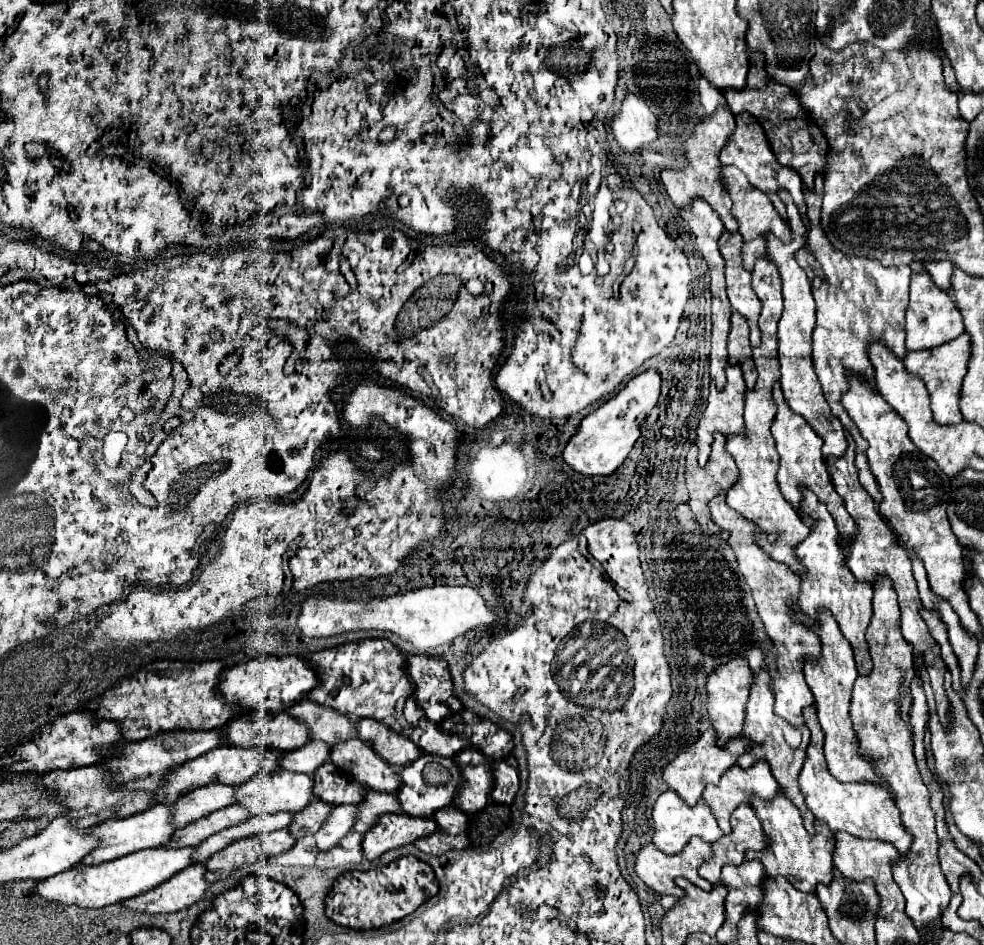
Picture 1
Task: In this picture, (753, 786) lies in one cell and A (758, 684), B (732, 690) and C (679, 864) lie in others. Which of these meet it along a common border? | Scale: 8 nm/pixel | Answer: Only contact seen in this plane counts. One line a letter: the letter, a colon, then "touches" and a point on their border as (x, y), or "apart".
A: touches (767, 764)
B: apart
C: apart

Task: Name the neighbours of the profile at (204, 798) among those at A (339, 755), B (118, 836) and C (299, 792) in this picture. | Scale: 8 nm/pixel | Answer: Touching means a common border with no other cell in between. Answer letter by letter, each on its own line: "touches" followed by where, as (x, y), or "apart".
A: apart
B: touches (170, 818)
C: touches (234, 796)

